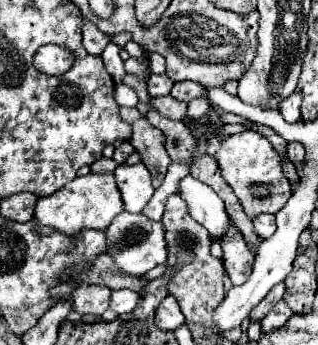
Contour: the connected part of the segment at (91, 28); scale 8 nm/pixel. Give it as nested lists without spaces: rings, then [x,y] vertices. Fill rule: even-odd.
[[[84,20],[84,28],[82,28],[82,34],[84,34],[84,48],[94,54],[94,56],[100,56],[102,50],[108,46],[110,42],[110,36],[102,34],[94,24],[88,24],[88,20]]]

